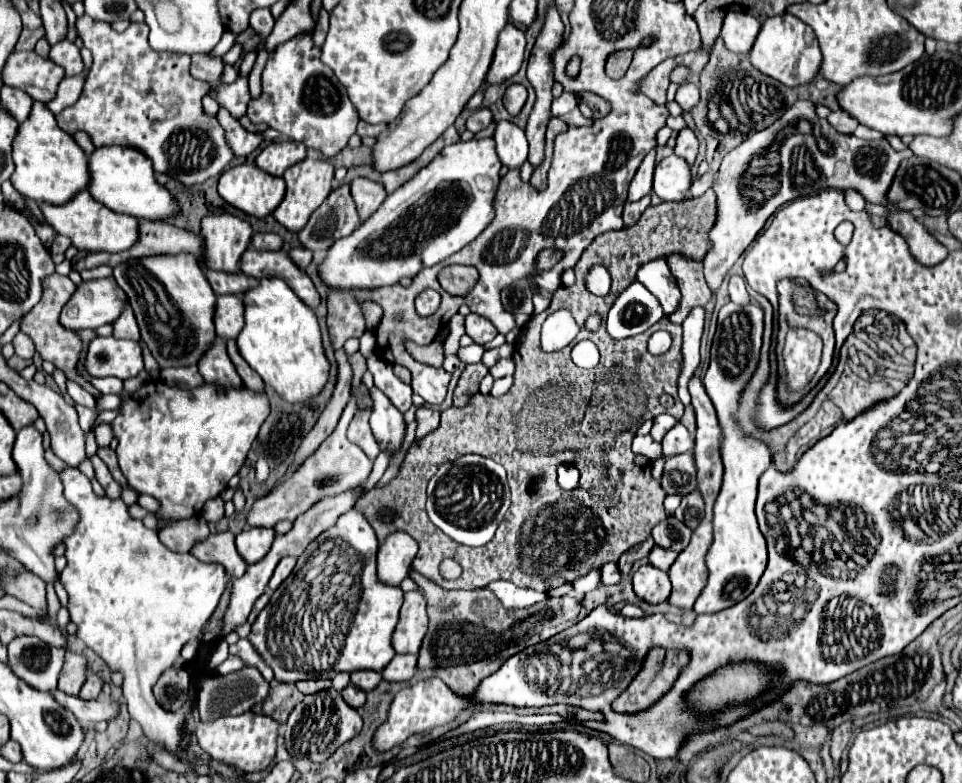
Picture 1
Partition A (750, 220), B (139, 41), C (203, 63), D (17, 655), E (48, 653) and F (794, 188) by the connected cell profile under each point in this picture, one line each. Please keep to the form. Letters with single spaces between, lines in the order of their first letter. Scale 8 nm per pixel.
A F
B
C
D E

